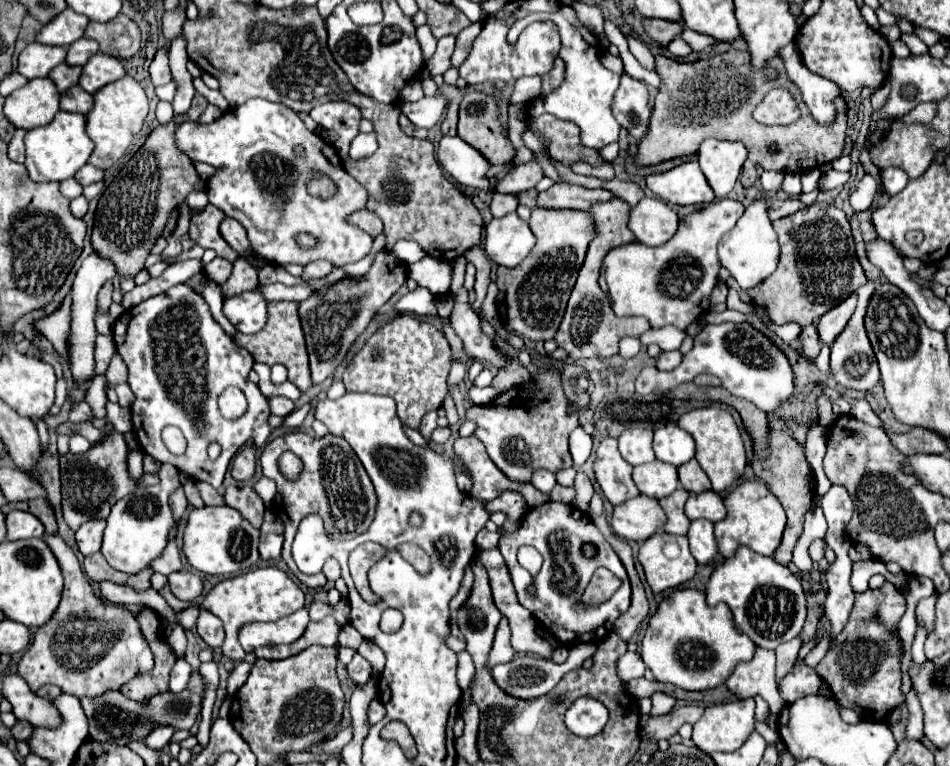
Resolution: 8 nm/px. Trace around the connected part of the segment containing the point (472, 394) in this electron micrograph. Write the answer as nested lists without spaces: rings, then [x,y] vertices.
[[[469,388],[469,392],[467,392],[467,396],[469,396],[469,400],[473,402],[473,404],[483,404],[483,402],[491,402],[491,400],[495,400],[495,396],[497,396],[499,392],[495,390],[495,388]]]

